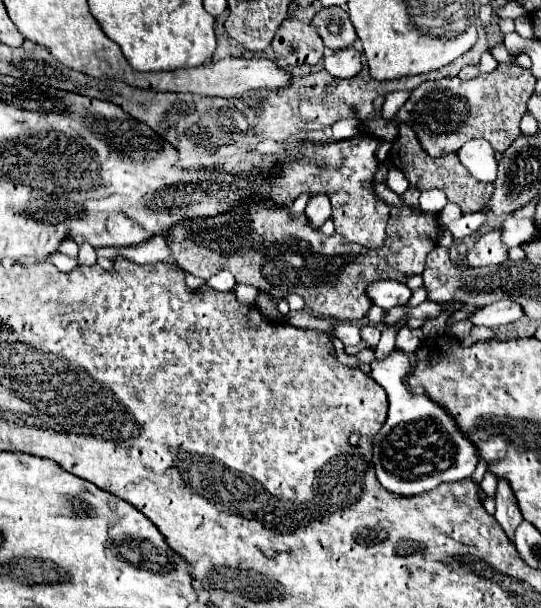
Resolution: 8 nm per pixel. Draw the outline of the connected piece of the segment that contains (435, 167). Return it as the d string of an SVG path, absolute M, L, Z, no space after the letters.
M406 124L400 126L400 134L398 138L392 142L392 150L388 160L408 178L408 182L412 186L416 186L420 192L430 190L430 188L438 188L444 190L444 194L448 196L450 202L458 204L462 208L464 214L477 212L486 206L486 200L490 200L490 194L494 192L494 186L488 182L480 182L476 178L472 178L468 174L468 170L460 164L456 154L448 154L448 156L440 156L440 158L428 158L426 152L422 150L416 134L412 132L412 128L408 128Z

